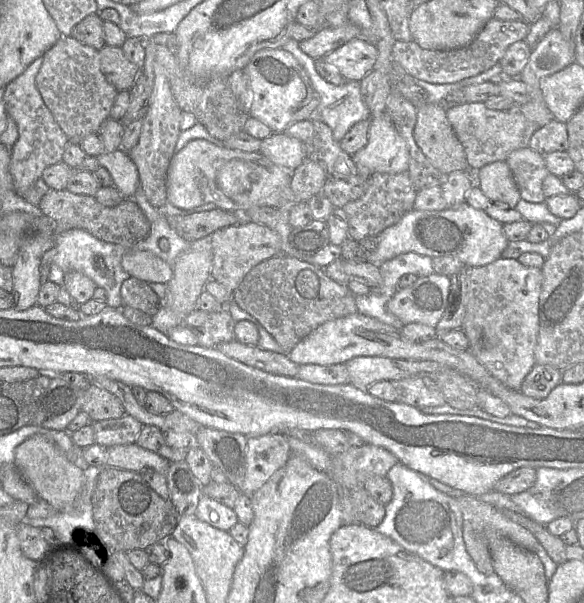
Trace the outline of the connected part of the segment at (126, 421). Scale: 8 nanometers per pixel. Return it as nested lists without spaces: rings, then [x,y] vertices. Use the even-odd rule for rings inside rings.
[[[131,415],[116,419],[106,419],[92,423],[95,443],[104,447],[134,444],[143,428],[143,424]]]

